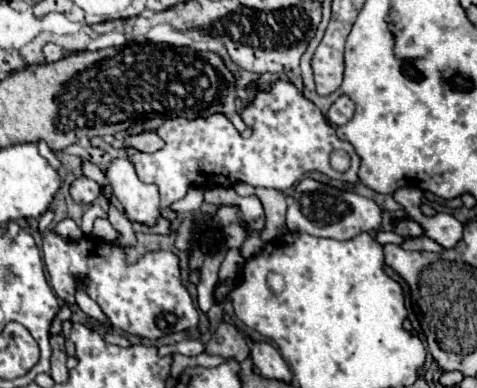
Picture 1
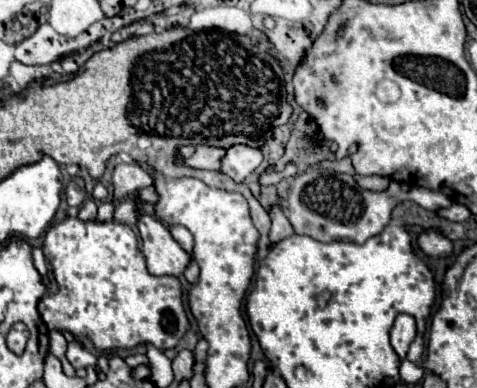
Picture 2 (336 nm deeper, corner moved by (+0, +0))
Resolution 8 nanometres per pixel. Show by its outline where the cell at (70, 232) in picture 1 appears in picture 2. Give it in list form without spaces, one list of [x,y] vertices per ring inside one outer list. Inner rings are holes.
[[[88,198],[88,200],[82,204],[82,208],[80,208],[80,212],[78,212],[78,218],[80,218],[80,220],[94,220],[94,218],[96,218],[96,212],[98,212],[98,204],[96,204],[92,198]]]

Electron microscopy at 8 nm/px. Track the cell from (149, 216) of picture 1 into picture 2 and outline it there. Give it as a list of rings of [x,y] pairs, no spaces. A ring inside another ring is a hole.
[[[142,214],[138,220],[142,236],[142,252],[146,256],[148,272],[154,276],[180,276],[192,262],[192,256],[172,238],[168,228],[156,218]]]

